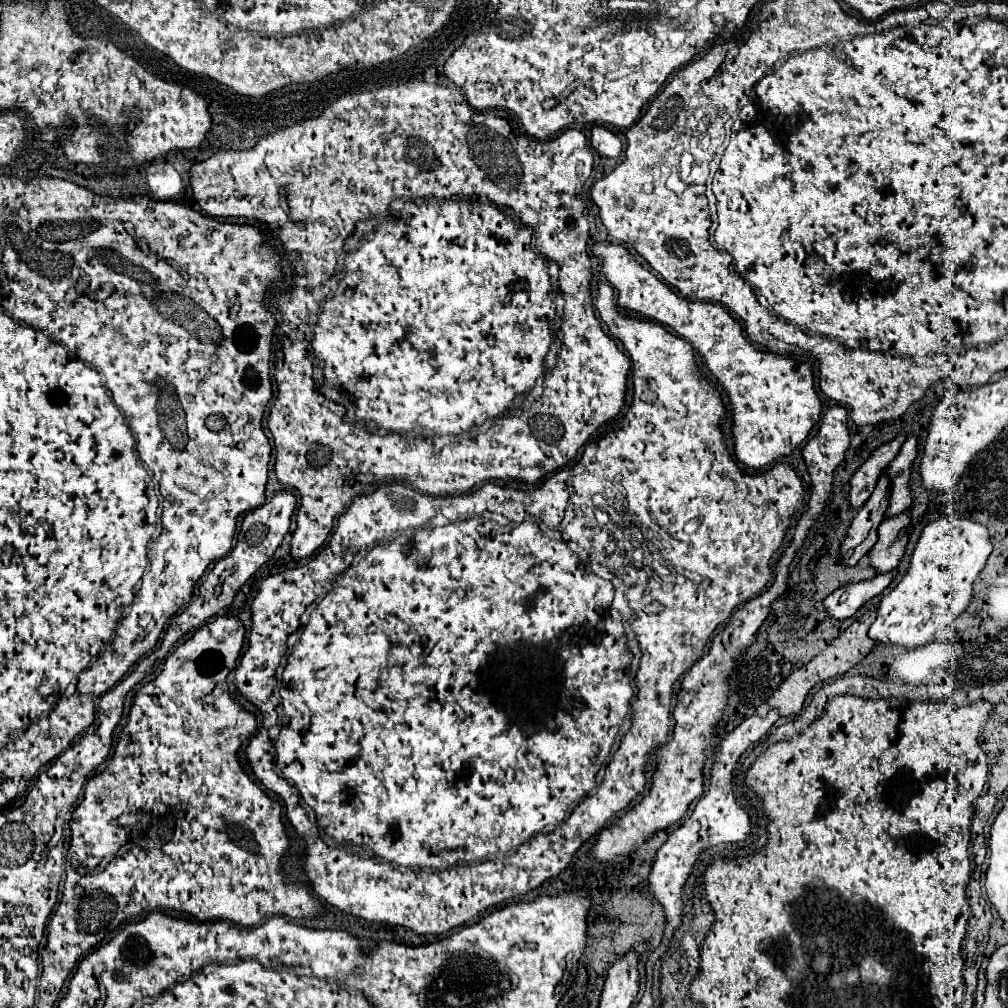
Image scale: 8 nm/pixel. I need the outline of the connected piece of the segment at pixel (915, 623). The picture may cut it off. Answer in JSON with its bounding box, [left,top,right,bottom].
[870,519,992,649]

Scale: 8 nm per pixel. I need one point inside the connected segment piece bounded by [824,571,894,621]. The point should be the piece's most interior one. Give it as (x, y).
(844, 602)

